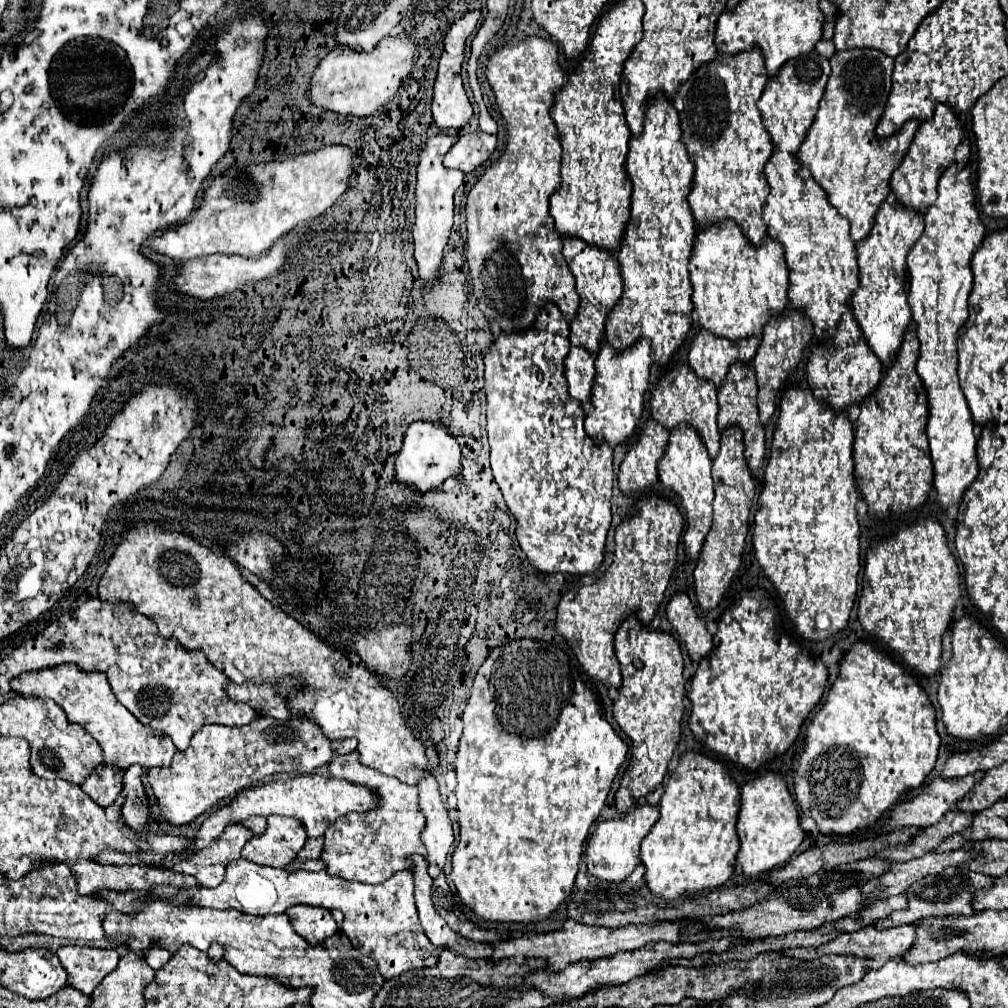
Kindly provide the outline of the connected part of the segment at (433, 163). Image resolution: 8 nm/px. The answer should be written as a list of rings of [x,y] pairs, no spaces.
[[[446,134],[432,136],[420,154],[420,162],[418,162],[418,170],[416,170],[416,176],[418,176],[418,182],[416,182],[416,220],[412,226],[412,236],[414,236],[414,244],[416,244],[414,258],[418,262],[418,274],[420,274],[420,280],[424,280],[424,282],[432,282],[438,278],[438,272],[442,266],[442,250],[448,242],[452,218],[454,218],[454,192],[464,182],[460,170],[448,170],[442,164],[446,152],[450,150],[450,146],[454,142],[456,142],[456,138],[446,136]]]

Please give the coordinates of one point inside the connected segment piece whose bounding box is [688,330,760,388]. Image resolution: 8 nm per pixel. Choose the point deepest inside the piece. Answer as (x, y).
(710, 357)

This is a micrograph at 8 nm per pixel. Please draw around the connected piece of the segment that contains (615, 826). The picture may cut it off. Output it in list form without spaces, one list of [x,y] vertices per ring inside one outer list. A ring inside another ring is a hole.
[[[640,804],[632,808],[632,812],[624,814],[622,818],[604,820],[598,824],[598,828],[592,832],[588,846],[586,846],[586,862],[588,862],[588,874],[592,874],[598,880],[606,882],[622,882],[626,880],[634,868],[640,864],[640,842],[646,838],[650,828],[658,822],[658,808],[652,808],[648,804]]]

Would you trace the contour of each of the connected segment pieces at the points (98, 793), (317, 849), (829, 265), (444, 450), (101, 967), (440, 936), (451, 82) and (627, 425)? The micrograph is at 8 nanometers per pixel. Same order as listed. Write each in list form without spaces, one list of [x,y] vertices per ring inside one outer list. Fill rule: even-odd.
[[[102,764],[90,778],[80,786],[98,806],[108,808],[122,792],[122,770]]]
[[[308,838],[306,846],[298,852],[296,860],[298,862],[306,862],[306,860],[318,860],[322,852],[322,838]]]
[[[776,148],[764,174],[770,186],[770,196],[762,218],[768,226],[768,236],[778,240],[784,248],[784,258],[790,270],[790,304],[812,320],[816,340],[824,342],[824,336],[828,336],[840,322],[854,290],[860,286],[856,248],[848,234],[850,224],[834,206],[830,206],[826,192],[794,154]]]
[[[414,422],[408,426],[402,450],[396,456],[396,480],[414,494],[426,494],[438,488],[446,478],[462,478],[460,446],[450,436],[450,432],[434,422]]]
[[[60,946],[56,954],[70,976],[68,984],[84,994],[92,994],[100,980],[118,964],[118,952],[114,948]]]
[[[412,854],[410,864],[412,864],[412,874],[414,874],[414,886],[416,886],[414,898],[416,898],[420,924],[424,928],[426,936],[430,938],[430,942],[434,946],[442,946],[442,948],[452,950],[452,952],[462,954],[462,956],[488,958],[492,952],[486,944],[476,944],[476,942],[470,942],[470,940],[458,936],[454,930],[450,930],[446,926],[446,922],[440,916],[436,916],[436,910],[434,910],[432,900],[430,900],[432,878],[426,872],[426,868],[428,868],[426,858],[420,854]]]
[[[480,10],[468,12],[466,16],[462,16],[460,20],[456,20],[450,26],[450,30],[448,30],[448,34],[444,38],[444,52],[442,52],[442,58],[440,58],[440,64],[438,64],[438,76],[436,76],[436,84],[434,84],[432,116],[434,116],[434,122],[440,128],[446,128],[446,130],[460,130],[474,116],[474,108],[472,108],[472,104],[470,104],[470,100],[466,96],[460,70],[462,70],[462,60],[464,60],[466,38],[474,32],[478,22],[480,22]]]
[[[644,338],[638,340],[634,346],[616,352],[602,340],[600,354],[596,358],[596,378],[592,386],[592,408],[586,414],[584,428],[588,436],[600,446],[602,442],[610,446],[624,444],[632,438],[638,428],[642,410],[644,410],[644,396],[648,392],[650,380],[650,342]]]

